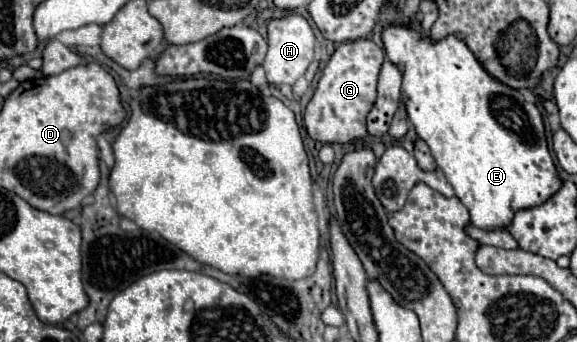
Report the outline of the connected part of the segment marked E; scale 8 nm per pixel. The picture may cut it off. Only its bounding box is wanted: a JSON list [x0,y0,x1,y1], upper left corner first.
[382,20,560,230]

